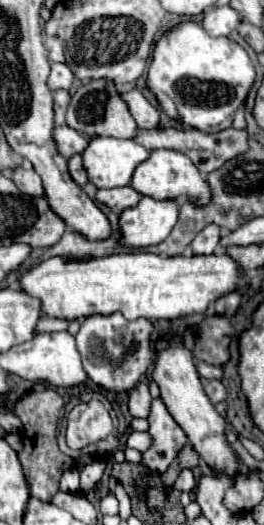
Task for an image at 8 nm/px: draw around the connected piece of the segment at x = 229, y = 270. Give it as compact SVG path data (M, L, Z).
M128 252L128 254L108 254L102 258L66 258L66 256L52 256L40 264L34 264L28 272L22 274L20 286L22 292L36 296L40 300L40 310L44 316L62 318L62 320L78 320L88 318L94 314L110 316L112 312L120 312L128 320L148 318L148 320L172 320L192 314L204 314L208 304L238 288L240 268L238 264L226 254L210 254L210 256L158 256L150 252Z

